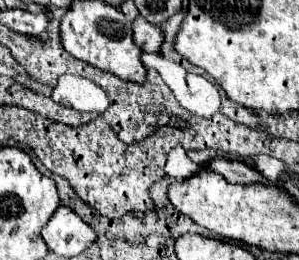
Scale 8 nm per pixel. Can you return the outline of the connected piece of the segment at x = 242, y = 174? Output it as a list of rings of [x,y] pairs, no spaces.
[[[217,157],[217,159],[211,159],[211,161],[207,163],[207,167],[209,167],[211,171],[217,171],[219,175],[223,175],[229,183],[253,183],[253,181],[269,183],[265,177],[261,177],[257,171],[253,171],[249,165],[245,165],[245,163],[239,161],[239,159]]]

